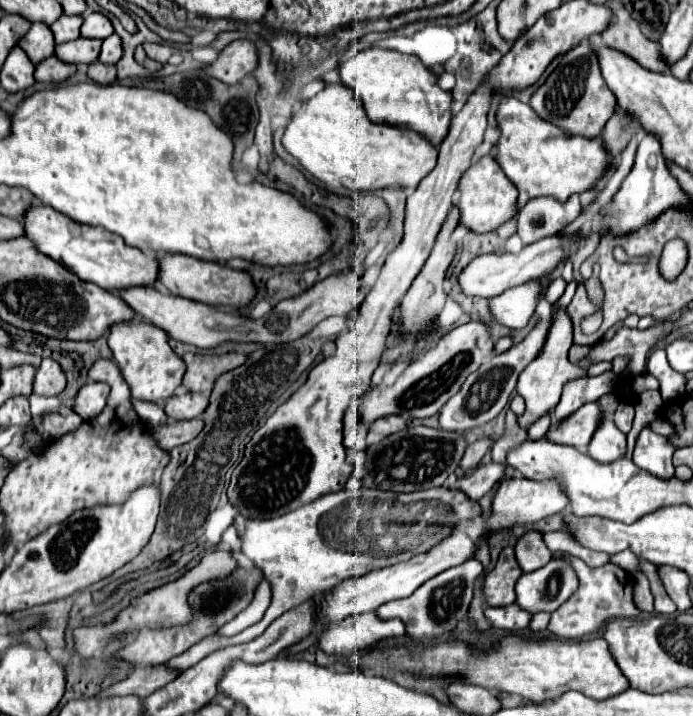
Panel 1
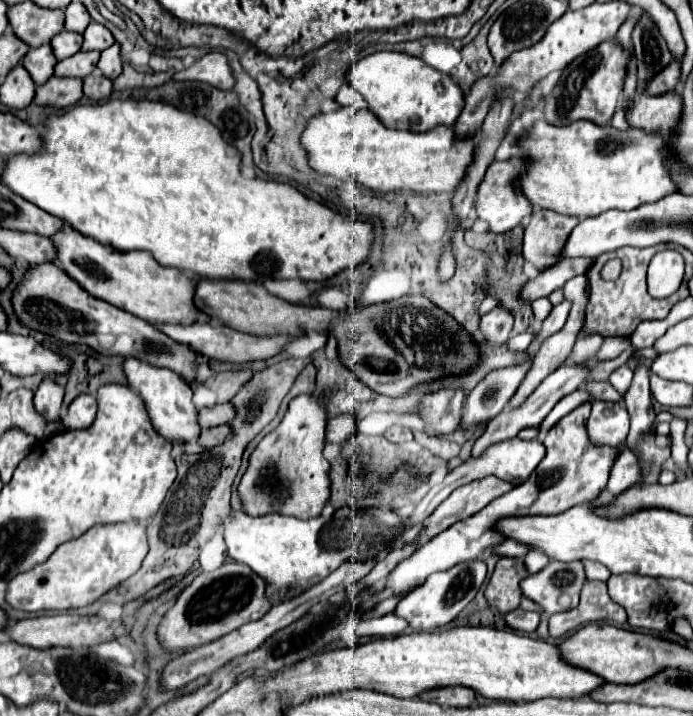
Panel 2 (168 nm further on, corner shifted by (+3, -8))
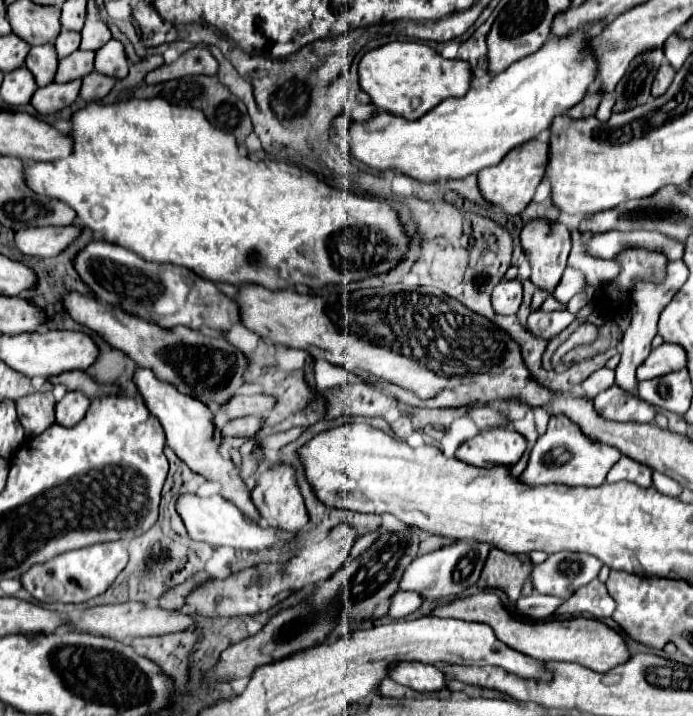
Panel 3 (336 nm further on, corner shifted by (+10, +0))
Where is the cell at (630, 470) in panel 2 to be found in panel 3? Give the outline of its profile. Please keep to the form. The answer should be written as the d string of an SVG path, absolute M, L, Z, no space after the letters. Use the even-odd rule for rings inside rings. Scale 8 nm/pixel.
M622 456L608 472L608 482L620 482L620 480L628 480L642 488L650 488L652 486L652 470L628 456Z

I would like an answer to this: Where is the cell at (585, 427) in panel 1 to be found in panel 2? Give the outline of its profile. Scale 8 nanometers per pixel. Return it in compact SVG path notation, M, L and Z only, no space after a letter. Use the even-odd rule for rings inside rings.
M593 402L587 420L587 436L593 444L619 446L629 432L629 414L621 402Z

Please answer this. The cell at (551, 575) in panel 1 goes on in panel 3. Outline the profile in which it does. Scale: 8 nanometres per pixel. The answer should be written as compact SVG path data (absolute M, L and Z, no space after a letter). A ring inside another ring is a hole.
M556 552L544 564L534 566L532 584L540 594L570 598L580 586L594 580L604 564L590 554Z

